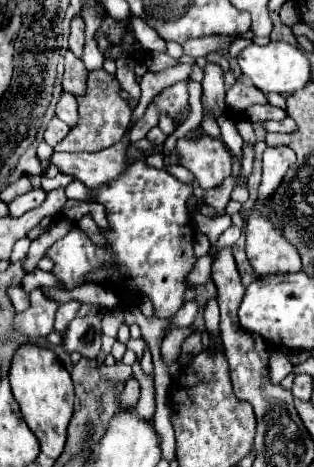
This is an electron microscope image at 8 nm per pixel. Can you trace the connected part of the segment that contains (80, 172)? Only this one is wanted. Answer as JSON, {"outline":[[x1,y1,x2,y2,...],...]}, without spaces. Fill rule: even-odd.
{"outline":[[122,139,98,153,52,153,48,163,56,165,60,173,72,175,94,189,116,179,126,169,126,145,128,141]]}

